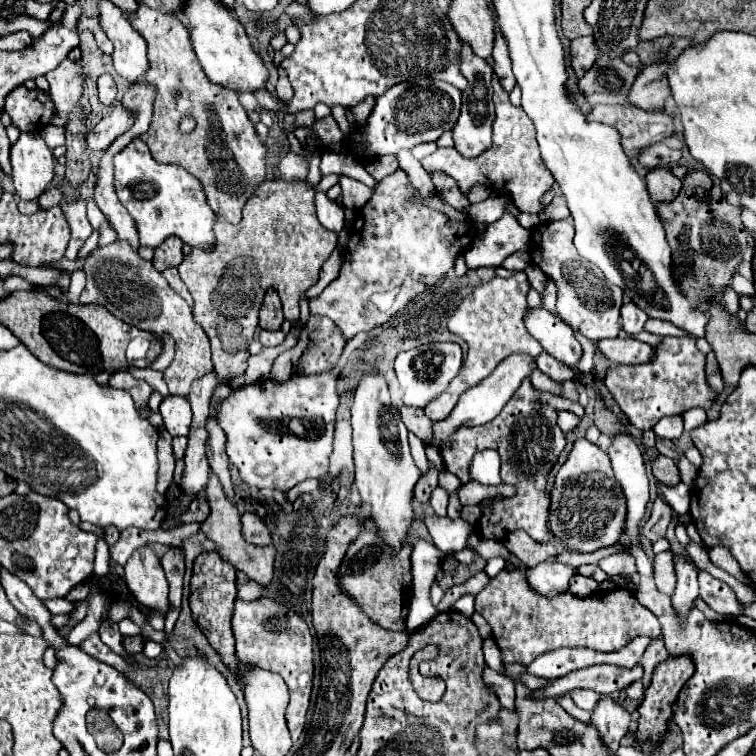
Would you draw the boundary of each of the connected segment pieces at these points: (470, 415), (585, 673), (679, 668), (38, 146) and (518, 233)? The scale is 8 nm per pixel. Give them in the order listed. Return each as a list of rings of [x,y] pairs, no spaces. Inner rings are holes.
[[[513,352],[511,356],[507,356],[505,360],[501,360],[501,364],[493,370],[493,374],[489,378],[485,378],[483,382],[479,382],[477,386],[469,388],[461,398],[459,398],[459,404],[453,408],[451,416],[441,420],[441,422],[435,422],[433,424],[433,434],[435,434],[435,446],[439,448],[441,442],[459,426],[479,426],[479,424],[485,424],[485,422],[491,422],[499,412],[501,408],[509,402],[509,398],[513,396],[513,392],[519,388],[521,380],[527,378],[535,368],[535,358],[533,356],[525,356],[521,352]]]
[[[597,664],[593,668],[569,672],[567,676],[553,680],[549,686],[537,690],[535,694],[555,698],[575,688],[591,688],[599,694],[613,694],[625,690],[631,682],[639,680],[641,676],[643,676],[643,668],[639,664],[637,668],[617,668],[613,664]]]
[[[675,656],[675,658],[667,658],[665,662],[661,662],[655,670],[653,670],[653,678],[651,678],[651,686],[645,690],[645,698],[639,706],[639,728],[635,732],[635,738],[639,744],[643,742],[651,742],[651,744],[659,744],[659,740],[663,738],[663,734],[667,732],[667,724],[671,720],[673,714],[673,704],[677,700],[679,690],[683,688],[683,684],[695,674],[695,666],[691,662],[691,656]]]
[[[25,132],[11,146],[15,194],[21,200],[37,200],[51,184],[55,170],[53,150],[35,132]]]
[[[511,214],[501,216],[497,222],[487,226],[487,230],[479,234],[467,248],[467,268],[501,266],[509,254],[529,246],[529,236],[531,232],[515,222]]]

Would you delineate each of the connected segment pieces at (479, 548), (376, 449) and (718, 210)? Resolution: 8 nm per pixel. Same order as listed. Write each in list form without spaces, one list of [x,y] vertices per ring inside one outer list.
[[[475,530],[471,532],[471,538],[469,538],[469,544],[467,544],[469,550],[473,550],[475,554],[479,554],[481,558],[493,558],[493,556],[501,556],[505,558],[507,562],[515,562],[515,556],[505,548],[503,542],[495,542],[495,540],[483,540]]]
[[[365,374],[359,382],[351,408],[351,426],[355,448],[355,486],[361,496],[361,504],[371,506],[369,518],[375,524],[377,536],[383,538],[385,544],[391,544],[393,554],[397,554],[407,542],[407,532],[415,522],[415,510],[411,504],[413,488],[423,474],[411,458],[407,428],[401,422],[397,408],[391,404],[387,382],[381,374]]]
[[[699,170],[683,178],[683,188],[675,200],[657,202],[657,214],[673,252],[673,276],[677,276],[677,286],[685,292],[687,300],[693,302],[693,308],[707,314],[703,304],[721,298],[747,248],[747,230],[741,222],[741,210],[727,202],[719,184],[715,184],[705,170]]]

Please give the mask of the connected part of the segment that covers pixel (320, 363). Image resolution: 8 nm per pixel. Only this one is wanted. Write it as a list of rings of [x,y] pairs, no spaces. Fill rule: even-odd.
[[[311,316],[309,318],[309,344],[299,360],[299,372],[301,374],[317,374],[327,372],[331,366],[337,364],[345,340],[335,330],[335,324],[329,318],[323,316]]]

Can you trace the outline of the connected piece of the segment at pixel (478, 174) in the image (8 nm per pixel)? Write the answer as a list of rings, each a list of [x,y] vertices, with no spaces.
[[[493,76],[493,102],[495,102],[495,120],[493,120],[493,144],[489,150],[485,150],[477,158],[463,158],[455,148],[437,148],[435,154],[421,160],[423,168],[433,172],[443,172],[451,176],[459,190],[467,196],[469,190],[477,184],[491,188],[495,194],[511,196],[513,204],[521,212],[529,214],[541,214],[543,212],[543,196],[553,188],[553,176],[545,168],[537,140],[535,140],[535,128],[529,116],[525,116],[523,108],[515,108],[509,102],[509,94],[501,88],[497,76]]]

